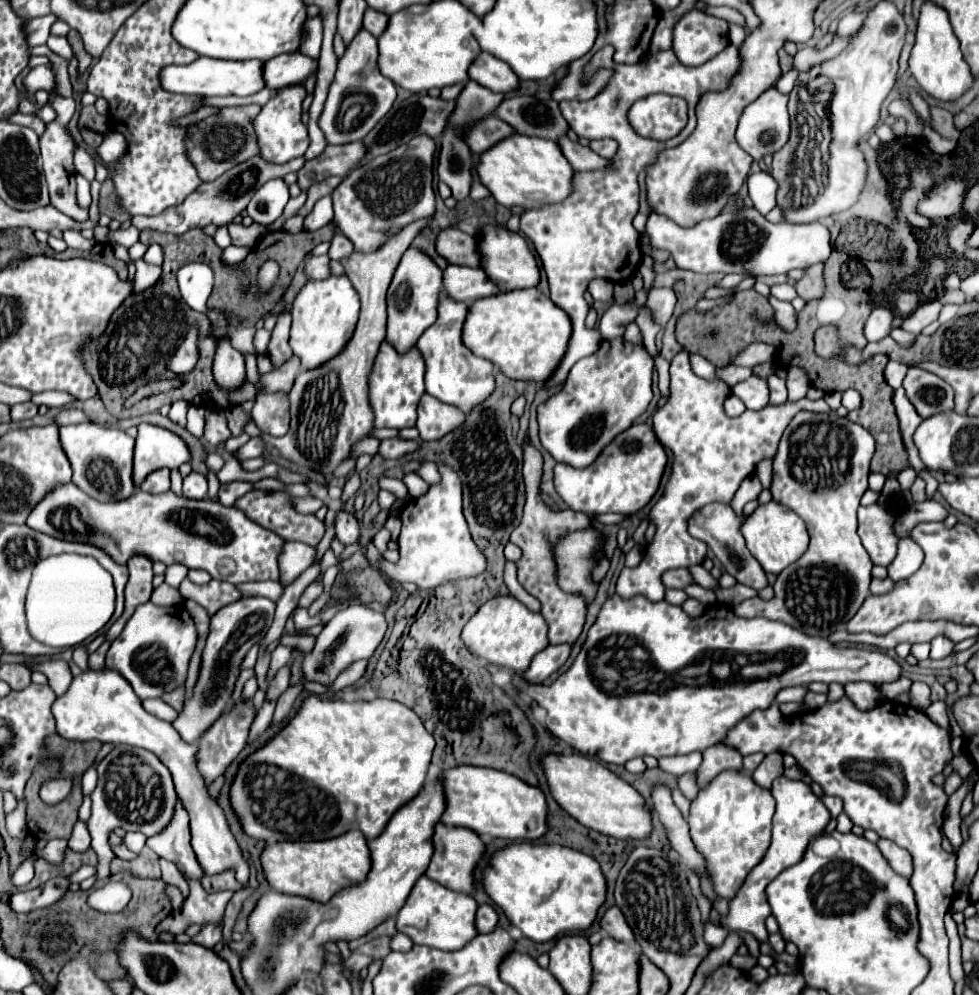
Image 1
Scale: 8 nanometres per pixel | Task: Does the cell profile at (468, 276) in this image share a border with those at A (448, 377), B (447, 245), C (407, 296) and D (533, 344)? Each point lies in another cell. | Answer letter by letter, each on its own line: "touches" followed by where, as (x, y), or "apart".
A: touches (454, 298)
B: touches (464, 265)
C: touches (442, 281)
D: touches (483, 297)

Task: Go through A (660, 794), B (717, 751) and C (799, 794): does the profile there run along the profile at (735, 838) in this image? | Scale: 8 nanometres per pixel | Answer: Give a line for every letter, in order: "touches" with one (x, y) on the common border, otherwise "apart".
A: touches (695, 846)
B: touches (718, 774)
C: touches (766, 848)

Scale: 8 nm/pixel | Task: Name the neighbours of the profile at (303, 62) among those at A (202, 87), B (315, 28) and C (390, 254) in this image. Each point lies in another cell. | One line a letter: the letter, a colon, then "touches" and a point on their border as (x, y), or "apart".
A: touches (262, 74)
B: touches (308, 56)
C: apart

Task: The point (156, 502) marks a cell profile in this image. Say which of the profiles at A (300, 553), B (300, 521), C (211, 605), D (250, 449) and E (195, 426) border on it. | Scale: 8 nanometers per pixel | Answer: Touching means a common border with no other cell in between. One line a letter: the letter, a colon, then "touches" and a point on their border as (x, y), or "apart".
A: touches (278, 562)
B: touches (259, 524)
C: touches (225, 580)
D: apart
E: apart

